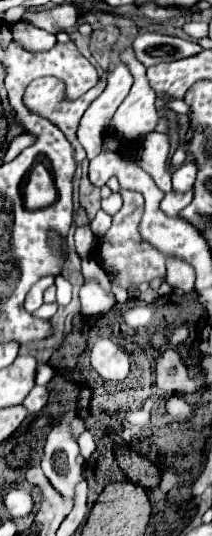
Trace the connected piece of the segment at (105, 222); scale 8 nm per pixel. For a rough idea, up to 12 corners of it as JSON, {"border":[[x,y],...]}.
{"border":[[101,209],[91,221],[91,231],[101,237],[111,225],[111,215]]}

